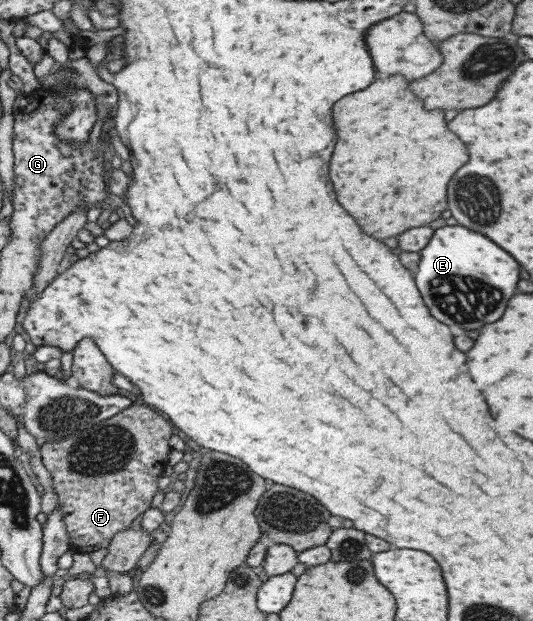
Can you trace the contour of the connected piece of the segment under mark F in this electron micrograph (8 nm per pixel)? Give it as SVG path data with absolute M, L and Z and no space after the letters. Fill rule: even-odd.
M131 404L116 415L101 421L87 430L57 442L45 442L38 447L41 462L51 476L53 490L60 505L60 516L69 536L73 551L89 554L107 548L110 539L126 529L132 519L149 508L149 502L157 492L157 481L165 467L169 437L176 430L158 411L145 404Z

